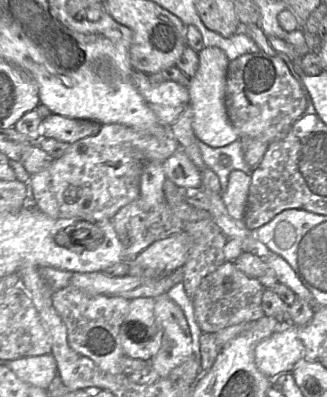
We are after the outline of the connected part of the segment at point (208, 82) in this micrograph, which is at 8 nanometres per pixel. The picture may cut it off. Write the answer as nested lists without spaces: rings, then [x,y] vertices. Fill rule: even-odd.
[[[216,46],[203,47],[198,52],[198,68],[190,78],[188,91],[193,110],[192,127],[198,140],[210,147],[218,148],[231,144],[240,138],[232,125],[225,105],[226,77],[229,60],[225,52]]]

